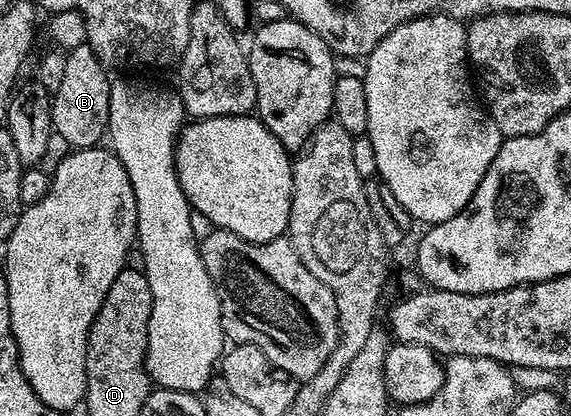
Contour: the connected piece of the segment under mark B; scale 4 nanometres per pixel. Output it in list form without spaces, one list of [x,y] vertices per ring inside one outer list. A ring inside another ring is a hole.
[[[85,44],[66,53],[64,79],[60,79],[60,91],[52,95],[50,114],[54,132],[64,135],[71,150],[93,149],[98,141],[107,136],[110,123],[110,87],[111,78],[106,78],[107,66]]]

